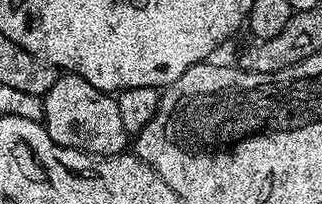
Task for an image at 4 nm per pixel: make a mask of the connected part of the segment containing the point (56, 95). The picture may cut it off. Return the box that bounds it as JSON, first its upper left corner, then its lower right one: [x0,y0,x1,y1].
[41,73,128,157]

